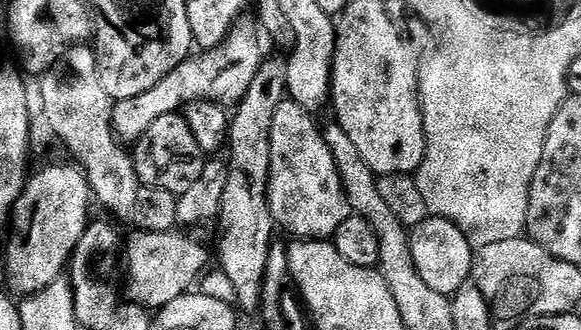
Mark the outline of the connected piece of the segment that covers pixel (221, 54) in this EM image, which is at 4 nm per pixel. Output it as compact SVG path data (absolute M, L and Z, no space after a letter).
M242 20L230 31L224 44L214 50L205 51L199 62L187 61L180 72L175 72L163 80L156 88L141 94L139 98L129 98L118 102L114 108L114 133L123 143L138 144L146 137L165 114L185 111L186 107L203 100L217 102L227 108L237 107L242 98L252 88L256 76L263 66L271 61L274 42L270 34L258 22Z

